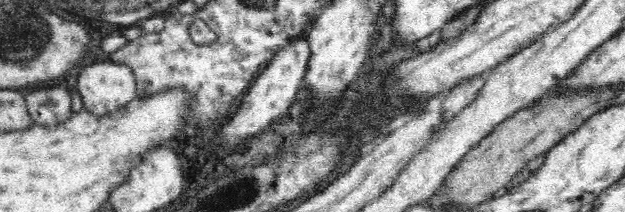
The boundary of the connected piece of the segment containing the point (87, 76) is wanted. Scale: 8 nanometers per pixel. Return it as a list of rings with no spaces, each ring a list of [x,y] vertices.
[[[106,60],[83,67],[77,73],[82,103],[95,114],[113,112],[135,98],[137,79],[127,63]]]

